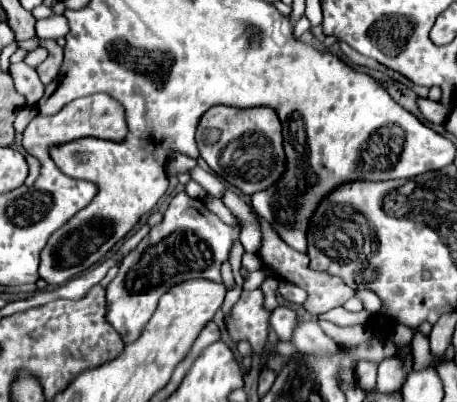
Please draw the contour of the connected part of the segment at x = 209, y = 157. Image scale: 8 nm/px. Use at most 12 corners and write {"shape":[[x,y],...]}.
{"shape":[[273,109],[203,113],[195,137],[221,179],[253,195],[287,169]]}

